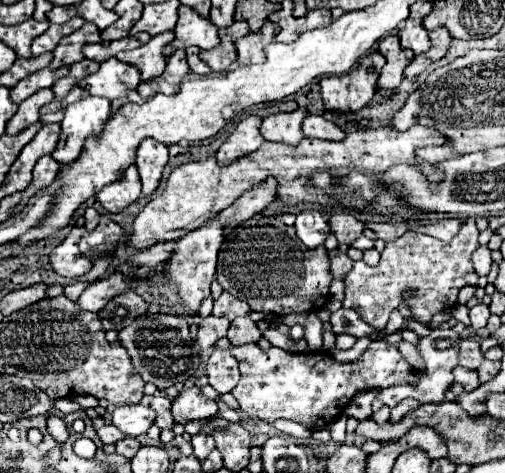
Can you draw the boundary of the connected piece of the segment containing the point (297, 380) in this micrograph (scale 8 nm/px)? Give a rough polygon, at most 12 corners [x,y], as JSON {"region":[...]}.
{"region":[[231,346],[247,416],[327,428],[367,388],[415,380],[397,346]]}

